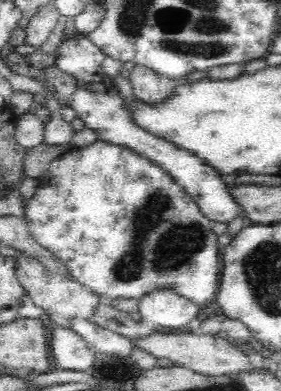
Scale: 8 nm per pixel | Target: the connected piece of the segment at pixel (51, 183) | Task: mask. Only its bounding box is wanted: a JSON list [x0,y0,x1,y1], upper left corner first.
[24,140,222,308]

